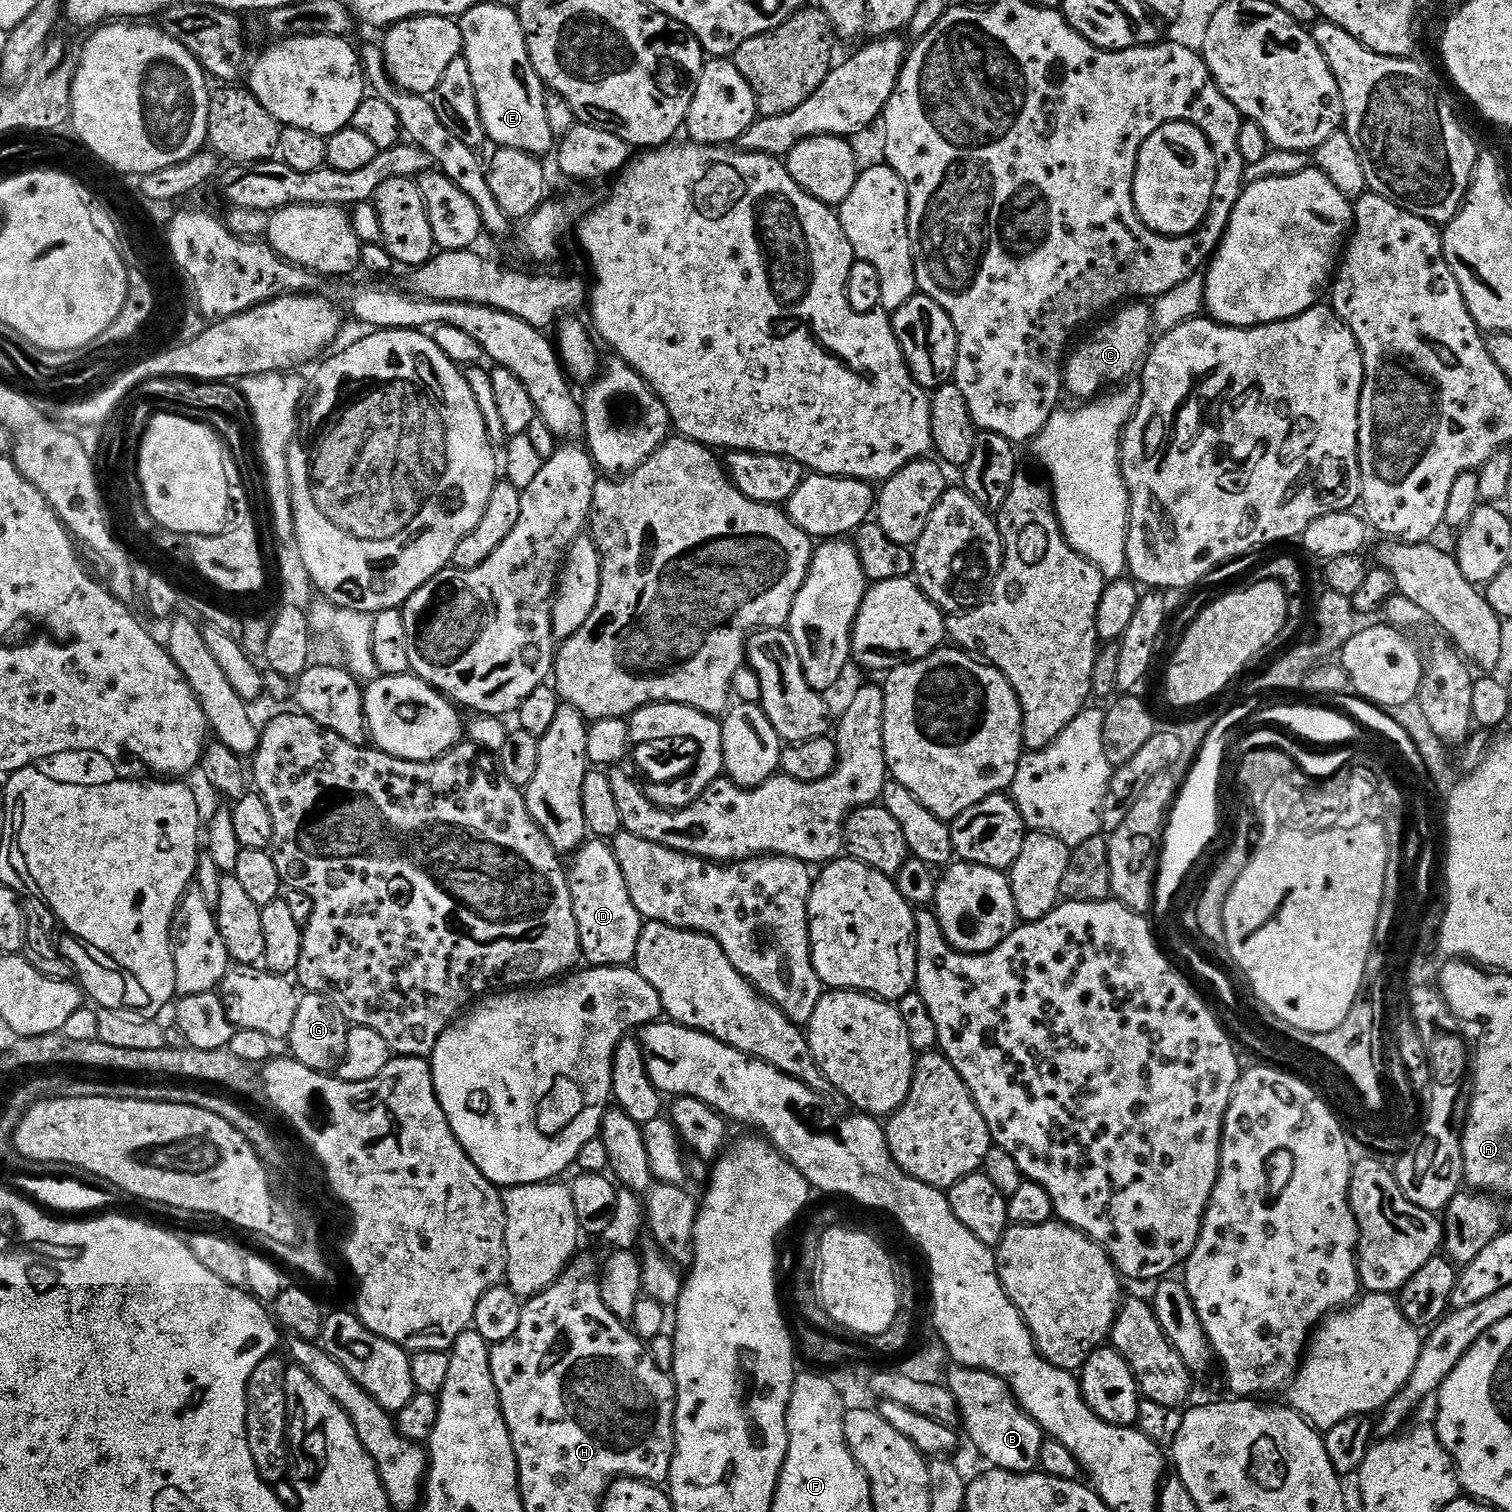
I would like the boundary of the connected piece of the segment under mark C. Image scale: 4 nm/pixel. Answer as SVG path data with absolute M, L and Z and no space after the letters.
M1132 302L1121 307L1116 314L1113 320L1106 321L1076 353L1073 351L1067 357L1062 368L1062 384L1067 395L1069 392L1072 396L1081 396L1079 399L1087 402L1101 395L1109 386L1119 385L1116 383L1126 379L1135 368L1137 371L1142 357L1150 347L1148 330L1152 330L1154 326L1152 313L1147 303Z

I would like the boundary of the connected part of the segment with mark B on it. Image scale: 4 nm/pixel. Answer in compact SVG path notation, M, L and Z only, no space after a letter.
M952 1366L946 1379L948 1393L956 1399L958 1420L968 1431L968 1440L1001 1472L1027 1474L1039 1463L1040 1447L1046 1439L1043 1432L1016 1402L1007 1384L994 1374L977 1368Z

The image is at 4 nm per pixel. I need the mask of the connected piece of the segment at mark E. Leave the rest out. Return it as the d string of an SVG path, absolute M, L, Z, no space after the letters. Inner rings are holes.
M485 2L459 17L458 23L464 43L462 58L470 66L470 78L474 78L485 137L501 149L513 148L537 158L551 148L553 151L554 133L548 125L546 85L532 65L517 9Z

